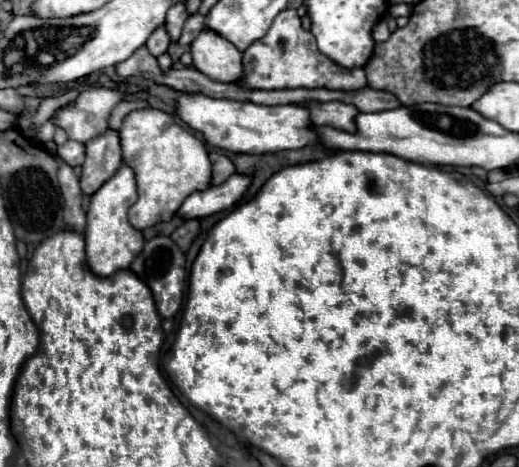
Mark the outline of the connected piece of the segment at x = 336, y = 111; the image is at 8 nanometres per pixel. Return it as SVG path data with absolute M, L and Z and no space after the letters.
M309 102L305 104L311 110L311 122L315 126L331 126L343 132L355 132L355 114L359 110L343 102Z

